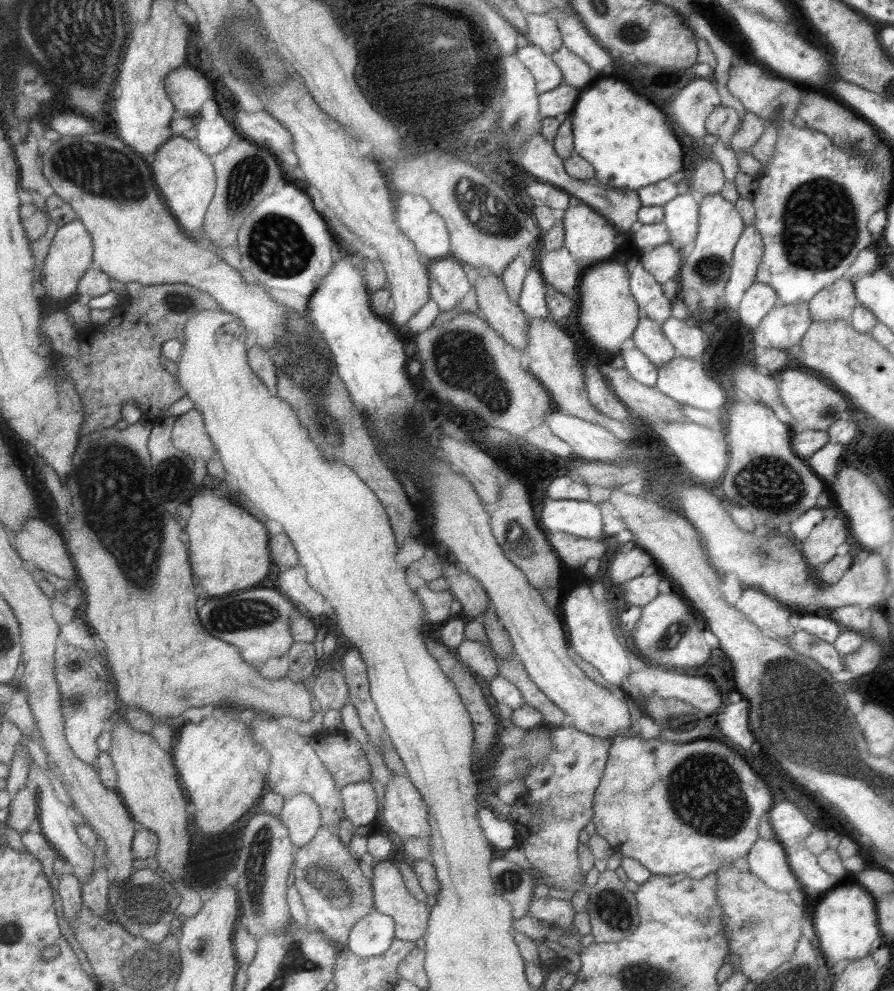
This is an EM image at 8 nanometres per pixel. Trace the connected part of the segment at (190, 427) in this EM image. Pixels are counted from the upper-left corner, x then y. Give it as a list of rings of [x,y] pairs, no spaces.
[[[197,408],[175,418],[173,432],[171,432],[171,442],[173,442],[173,448],[189,454],[193,460],[201,458],[205,464],[215,454],[213,444],[205,434],[203,416]]]

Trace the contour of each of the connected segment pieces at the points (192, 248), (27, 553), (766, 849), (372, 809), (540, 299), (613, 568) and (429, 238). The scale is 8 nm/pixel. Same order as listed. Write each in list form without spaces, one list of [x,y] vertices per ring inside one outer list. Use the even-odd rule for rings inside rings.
[[[103,130],[95,134],[83,134],[83,136],[61,136],[55,140],[45,152],[41,152],[41,170],[43,178],[51,184],[55,194],[65,200],[77,214],[77,220],[85,226],[93,240],[93,266],[105,274],[111,276],[111,280],[121,284],[143,284],[143,286],[155,286],[155,284],[185,284],[193,286],[197,290],[203,290],[211,294],[219,308],[237,316],[243,322],[243,328],[249,334],[255,334],[257,346],[269,350],[279,334],[285,332],[285,314],[287,308],[269,300],[263,288],[247,284],[239,272],[235,272],[225,260],[221,260],[215,250],[203,250],[191,240],[187,234],[183,234],[181,224],[177,218],[167,210],[159,190],[153,182],[153,170],[145,162],[143,156],[139,156],[131,146],[127,146],[123,140],[115,136],[113,130]]]
[[[29,518],[21,530],[13,530],[19,556],[25,564],[35,564],[41,572],[53,574],[57,578],[77,582],[75,562],[65,546],[61,534],[57,534],[43,520]]]
[[[757,838],[747,854],[747,864],[749,872],[771,890],[785,894],[791,894],[793,890],[803,890],[797,878],[791,874],[791,868],[787,866],[787,854],[775,838]]]
[[[357,782],[357,784],[347,784],[341,788],[341,806],[345,810],[345,820],[357,826],[367,826],[371,820],[377,816],[377,802],[375,802],[375,792],[369,786],[369,782]]]
[[[527,270],[527,276],[523,280],[523,288],[517,300],[517,306],[523,310],[525,318],[547,318],[549,310],[545,306],[545,280],[541,272]]]
[[[637,546],[633,550],[625,550],[621,554],[615,554],[615,558],[609,564],[609,580],[613,584],[627,584],[631,578],[647,574],[647,568],[653,564],[651,556],[647,556]]]
[[[411,194],[399,196],[395,206],[395,222],[421,258],[443,260],[451,256],[447,226],[439,214],[429,210],[425,198]]]

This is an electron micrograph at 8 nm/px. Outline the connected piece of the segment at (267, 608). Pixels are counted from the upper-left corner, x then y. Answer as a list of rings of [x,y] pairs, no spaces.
[[[271,588],[237,590],[223,596],[211,596],[197,608],[201,626],[211,636],[235,646],[239,650],[239,658],[247,664],[261,664],[287,654],[287,650],[293,646],[293,638],[289,632],[293,614],[297,614],[295,604],[279,590]]]

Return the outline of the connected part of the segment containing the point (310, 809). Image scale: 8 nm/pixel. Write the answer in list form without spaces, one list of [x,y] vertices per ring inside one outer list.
[[[295,794],[293,798],[287,798],[279,820],[285,824],[289,832],[289,842],[295,850],[307,846],[323,824],[321,810],[309,794]]]

